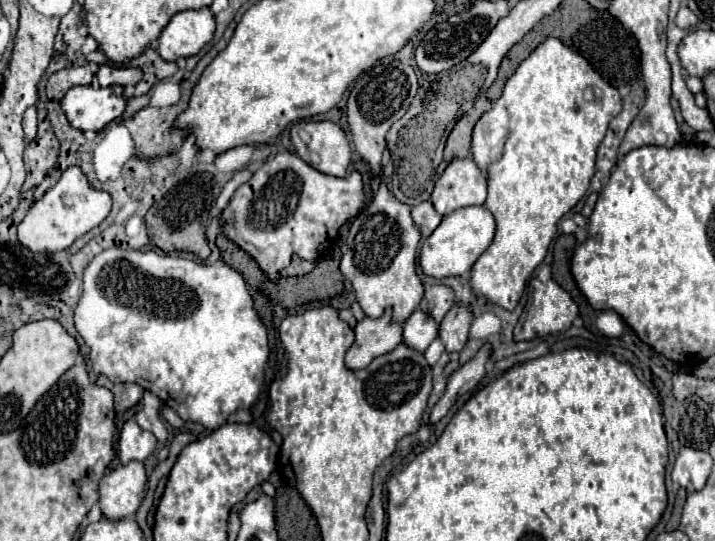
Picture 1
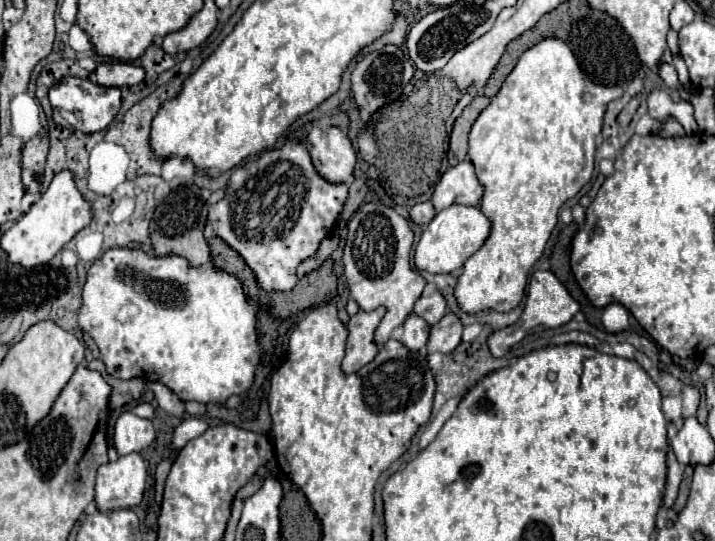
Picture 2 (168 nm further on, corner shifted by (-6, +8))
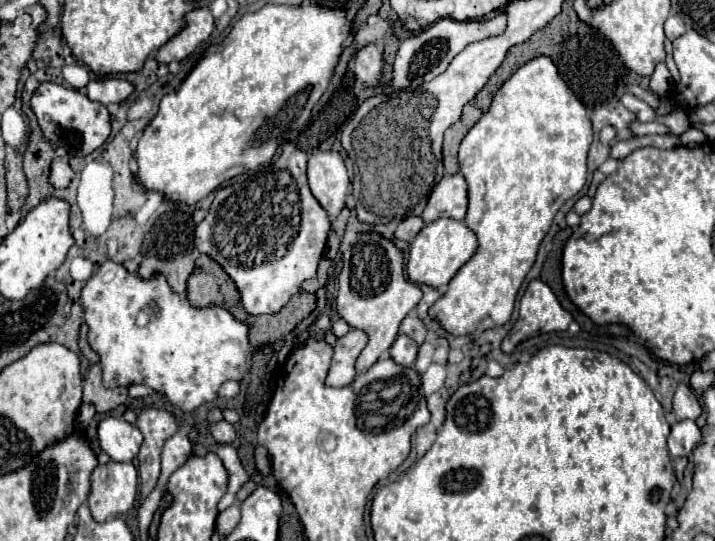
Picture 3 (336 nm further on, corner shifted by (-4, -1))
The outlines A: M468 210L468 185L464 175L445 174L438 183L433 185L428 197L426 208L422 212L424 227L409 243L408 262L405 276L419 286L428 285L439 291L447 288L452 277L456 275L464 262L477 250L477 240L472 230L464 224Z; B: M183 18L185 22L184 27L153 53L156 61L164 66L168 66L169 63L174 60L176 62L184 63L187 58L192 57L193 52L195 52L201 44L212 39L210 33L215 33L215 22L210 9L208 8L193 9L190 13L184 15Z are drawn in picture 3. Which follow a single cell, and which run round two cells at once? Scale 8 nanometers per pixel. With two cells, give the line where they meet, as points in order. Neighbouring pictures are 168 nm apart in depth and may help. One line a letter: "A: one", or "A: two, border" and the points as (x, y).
A: two, border (462, 220), (454, 220), (444, 216), (425, 224)
B: one

